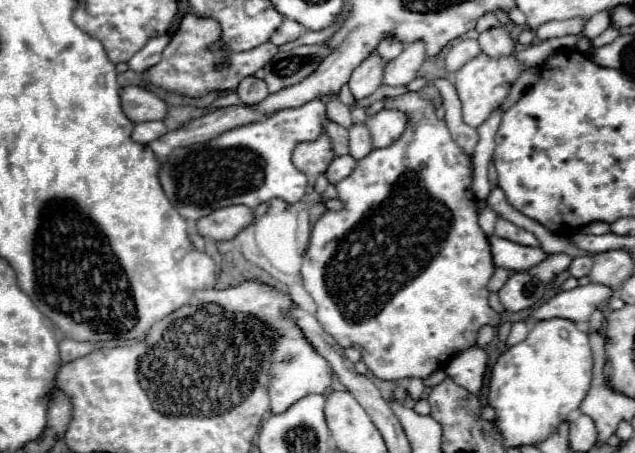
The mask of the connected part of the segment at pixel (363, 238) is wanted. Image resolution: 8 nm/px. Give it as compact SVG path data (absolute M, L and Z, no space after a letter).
M405 93L399 97L393 97L387 101L387 109L399 109L405 111L409 115L409 125L403 133L403 137L399 137L395 143L391 143L389 147L381 149L381 151L371 151L365 159L357 161L357 167L353 169L353 173L347 179L341 179L335 187L339 193L339 201L343 203L343 209L339 211L325 211L313 231L311 231L311 241L309 247L305 251L305 259L303 259L303 267L301 267L301 275L303 275L303 283L307 293L313 297L313 301L317 303L317 321L321 323L321 327L341 345L341 347L355 347L361 349L363 353L363 363L367 365L367 369L377 377L377 379L385 379L385 381L397 381L397 379L425 379L429 377L433 371L437 369L445 369L449 365L449 361L465 351L467 347L475 345L477 341L477 333L481 327L491 325L497 327L501 323L499 313L495 313L489 307L489 289L487 289L487 281L491 279L495 265L491 259L491 249L487 243L485 233L481 231L481 227L477 225L477 199L471 191L471 177L473 171L469 167L469 157L457 147L457 143L451 139L445 121L439 121L435 115L435 109L421 99L417 93Z

